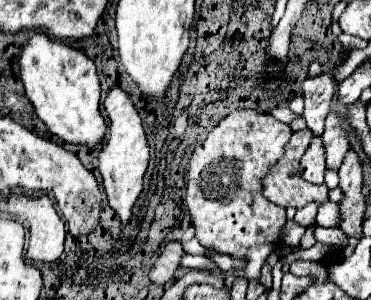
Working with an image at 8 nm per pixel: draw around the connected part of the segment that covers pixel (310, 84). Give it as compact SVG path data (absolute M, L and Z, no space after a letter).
M321 74L307 78L301 84L301 94L305 98L305 120L313 136L321 136L325 116L331 112L331 102L337 92L337 82L333 74Z

